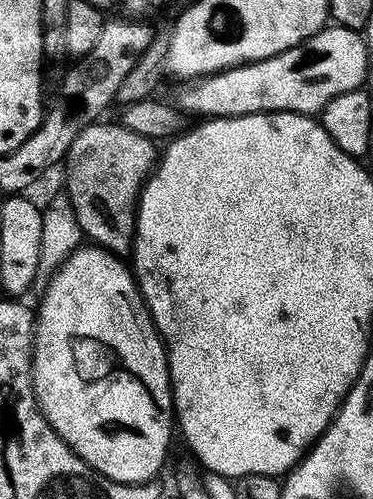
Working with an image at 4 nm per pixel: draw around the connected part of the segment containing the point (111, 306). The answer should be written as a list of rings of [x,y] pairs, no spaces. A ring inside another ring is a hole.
[[[94,243],[80,244],[79,248],[72,250],[71,253],[66,254],[58,262],[59,270],[52,275],[51,290],[43,297],[43,302],[37,305],[37,316],[35,318],[35,340],[31,346],[31,382],[35,388],[35,398],[39,404],[39,409],[43,412],[44,419],[51,424],[53,431],[57,431],[57,435],[63,442],[68,445],[76,455],[91,469],[94,469],[100,477],[108,477],[117,483],[145,483],[146,481],[154,481],[160,475],[159,468],[163,465],[163,460],[167,457],[167,448],[171,445],[171,429],[173,433],[173,402],[171,399],[171,376],[169,375],[169,367],[167,366],[167,348],[163,346],[163,337],[159,333],[159,328],[155,326],[155,320],[151,318],[151,313],[147,309],[147,304],[143,301],[143,295],[139,292],[139,282],[135,280],[135,274],[129,268],[122,256],[111,253],[108,249],[103,249],[100,245]]]

